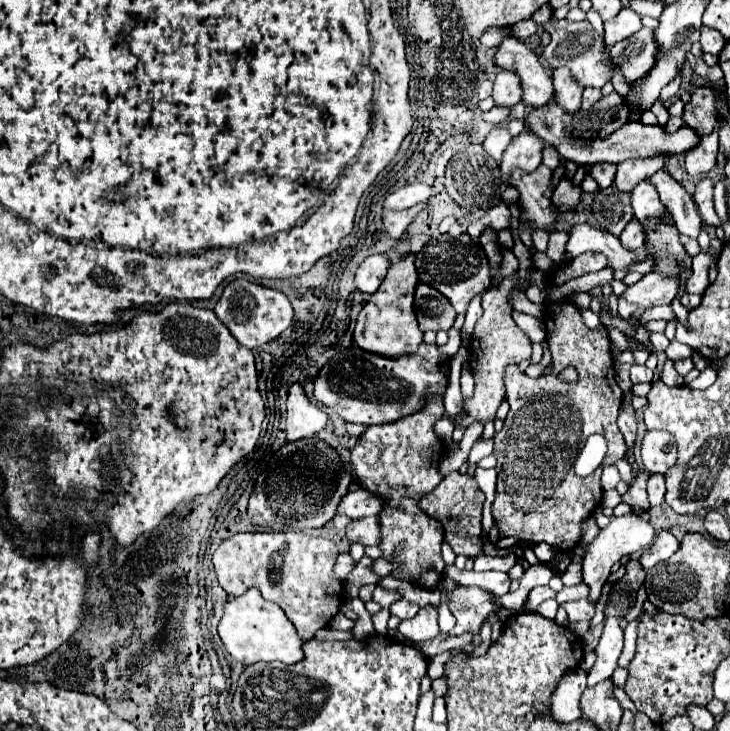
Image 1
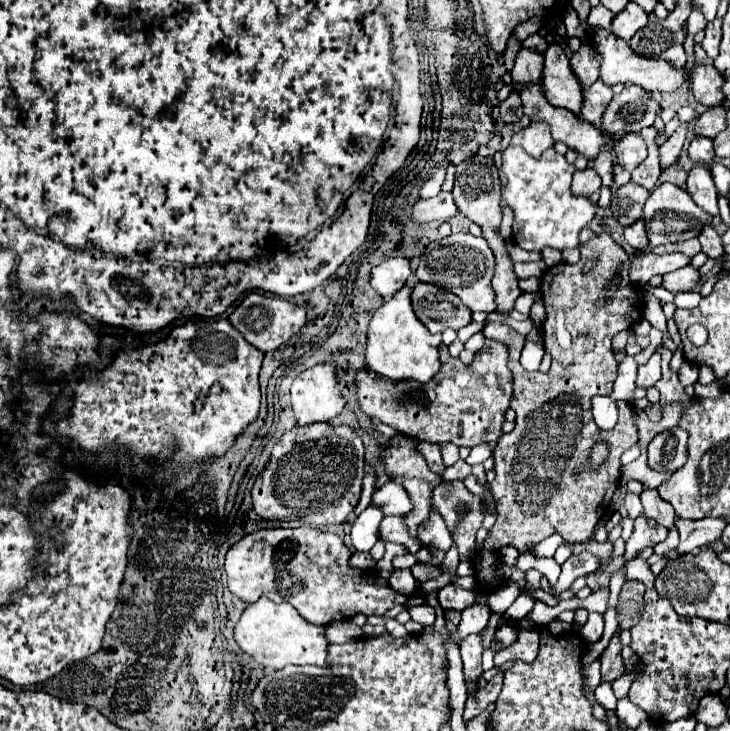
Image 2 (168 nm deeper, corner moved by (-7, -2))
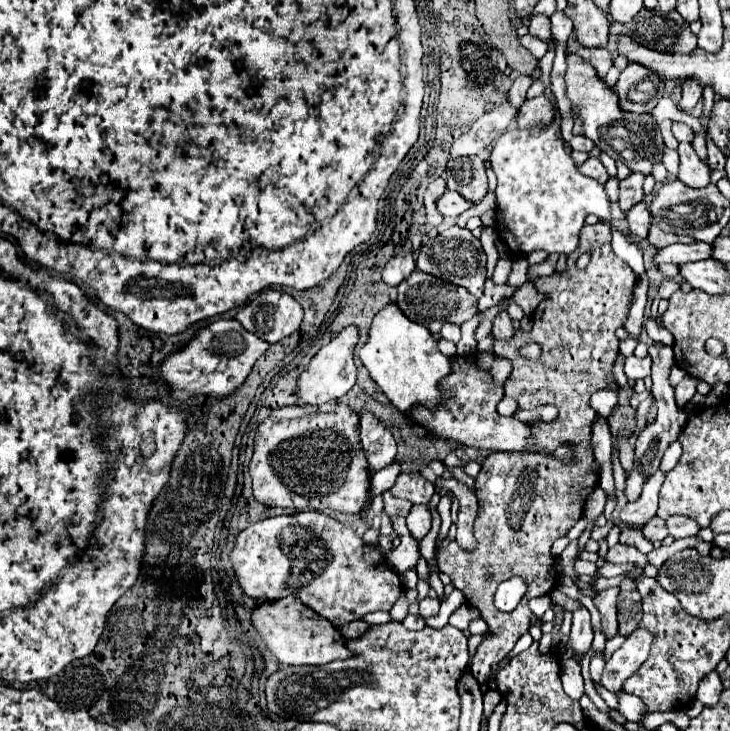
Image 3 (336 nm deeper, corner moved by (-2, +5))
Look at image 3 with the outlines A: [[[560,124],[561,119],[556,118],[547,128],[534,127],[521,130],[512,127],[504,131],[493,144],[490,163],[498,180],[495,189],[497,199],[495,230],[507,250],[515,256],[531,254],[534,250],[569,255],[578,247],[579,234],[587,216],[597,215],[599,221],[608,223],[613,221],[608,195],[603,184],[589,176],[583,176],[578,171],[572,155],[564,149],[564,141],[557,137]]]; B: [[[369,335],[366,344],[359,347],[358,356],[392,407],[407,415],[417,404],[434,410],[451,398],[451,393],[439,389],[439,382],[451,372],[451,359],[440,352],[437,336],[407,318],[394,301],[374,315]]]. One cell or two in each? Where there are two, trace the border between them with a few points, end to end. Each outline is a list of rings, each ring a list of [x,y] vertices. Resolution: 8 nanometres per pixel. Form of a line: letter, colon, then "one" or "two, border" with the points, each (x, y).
A: one
B: one

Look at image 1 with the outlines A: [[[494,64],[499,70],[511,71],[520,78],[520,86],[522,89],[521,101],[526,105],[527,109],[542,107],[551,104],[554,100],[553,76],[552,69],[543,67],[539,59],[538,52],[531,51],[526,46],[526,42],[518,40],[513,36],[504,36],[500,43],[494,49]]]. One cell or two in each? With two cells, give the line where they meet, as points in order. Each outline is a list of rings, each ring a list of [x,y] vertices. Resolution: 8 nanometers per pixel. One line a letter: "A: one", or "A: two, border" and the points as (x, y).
A: one

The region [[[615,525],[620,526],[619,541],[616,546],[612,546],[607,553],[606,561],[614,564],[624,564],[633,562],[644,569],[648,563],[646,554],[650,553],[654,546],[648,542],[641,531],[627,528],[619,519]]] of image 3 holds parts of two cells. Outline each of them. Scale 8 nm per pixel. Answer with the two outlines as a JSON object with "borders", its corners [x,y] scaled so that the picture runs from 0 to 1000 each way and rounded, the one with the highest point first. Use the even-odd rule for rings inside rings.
{"borders":[[[[848,710],[844,711],[842,718],[849,720],[851,722],[848,733],[849,743],[860,744],[862,747],[870,747],[870,750],[874,750],[874,752],[881,755],[882,759],[890,756],[896,751],[893,743],[888,741],[888,739],[882,736],[882,732],[878,731],[878,726],[866,724],[866,721],[859,722]]],[[[845,743],[844,747],[838,747],[833,752],[830,767],[841,772],[867,769],[868,772],[877,773],[881,778],[888,770],[885,759],[882,759],[881,755],[877,755],[874,750],[852,743]]]]}

